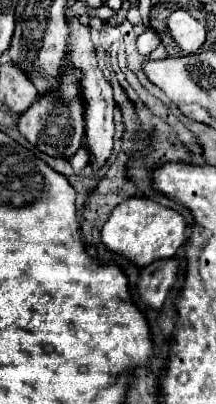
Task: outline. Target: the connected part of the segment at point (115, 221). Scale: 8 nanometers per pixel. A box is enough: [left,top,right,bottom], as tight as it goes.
[101,198,187,268]

